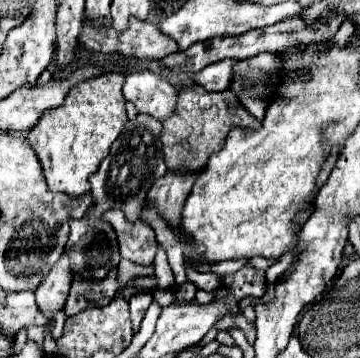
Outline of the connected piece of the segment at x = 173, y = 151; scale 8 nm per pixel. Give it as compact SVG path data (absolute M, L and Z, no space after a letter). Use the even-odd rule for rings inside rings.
M183 86L177 94L177 106L175 114L163 120L163 154L167 168L179 168L181 164L187 164L191 170L201 170L207 164L207 158L223 146L223 140L227 138L229 130L235 126L245 128L259 128L261 120L251 116L241 102L237 100L237 94L233 90L225 92L207 92L201 86Z

